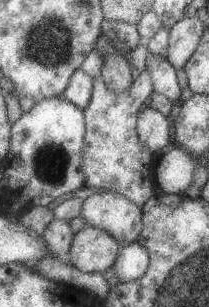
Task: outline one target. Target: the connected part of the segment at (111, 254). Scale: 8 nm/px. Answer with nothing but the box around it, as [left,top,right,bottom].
[67,226,119,273]

